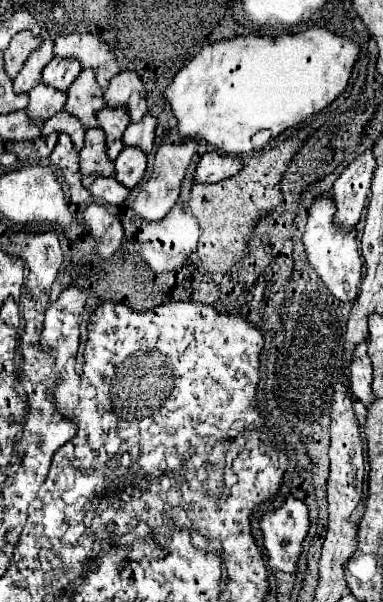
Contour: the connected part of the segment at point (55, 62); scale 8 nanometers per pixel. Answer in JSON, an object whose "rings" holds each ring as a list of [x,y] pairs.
{"rings":[[[53,57],[49,65],[43,69],[43,83],[51,85],[59,91],[67,91],[75,77],[81,73],[81,63],[77,59],[61,59]]]}

